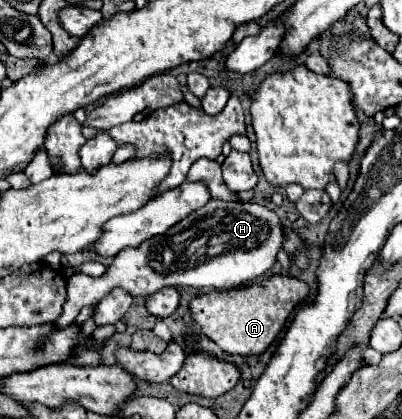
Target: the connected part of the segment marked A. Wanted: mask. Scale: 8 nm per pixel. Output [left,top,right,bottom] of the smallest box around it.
[190,275,308,355]

